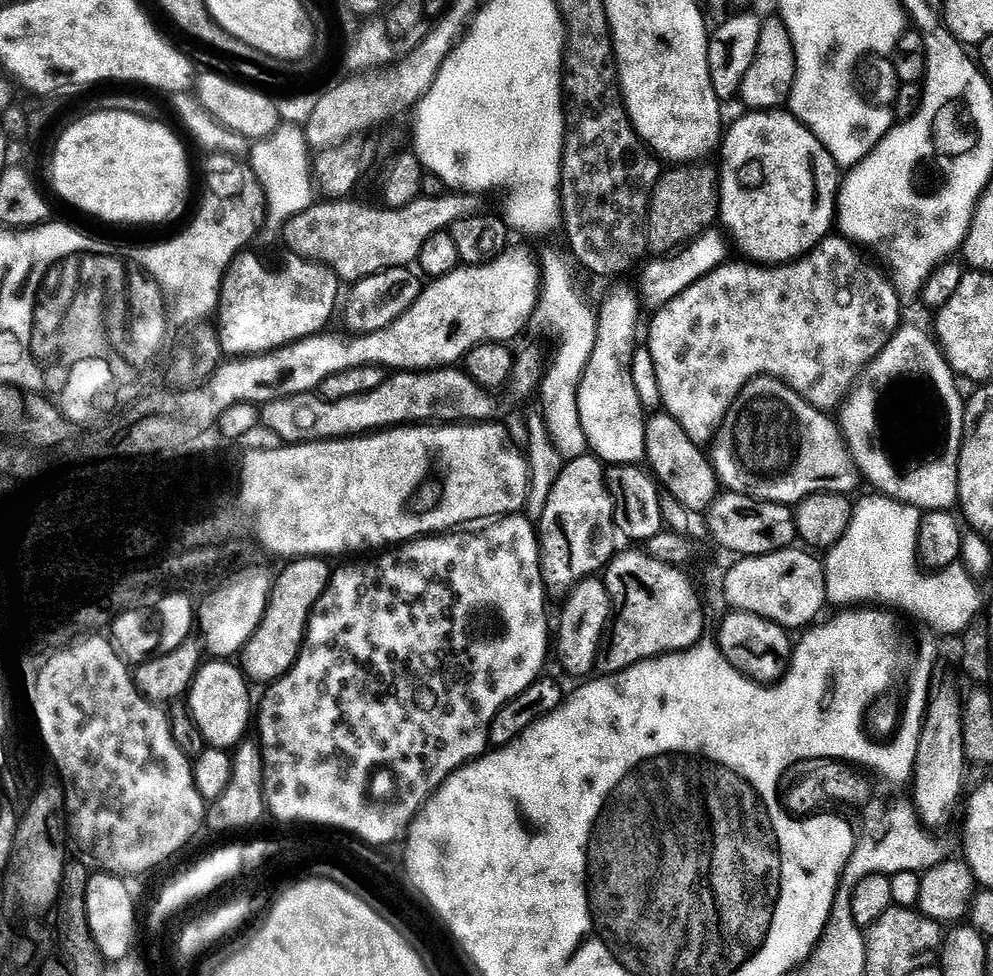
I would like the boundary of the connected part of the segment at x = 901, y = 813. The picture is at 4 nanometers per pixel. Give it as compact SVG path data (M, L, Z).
M905 802L888 812L884 825L876 837L868 836L857 839L856 849L852 851L850 862L844 867L844 874L840 878L840 885L836 891L841 901L851 901L856 884L862 882L862 878L870 878L874 874L882 874L886 877L897 876L899 872L925 873L937 864L936 848L928 844L925 829L916 817L916 809L911 803Z

